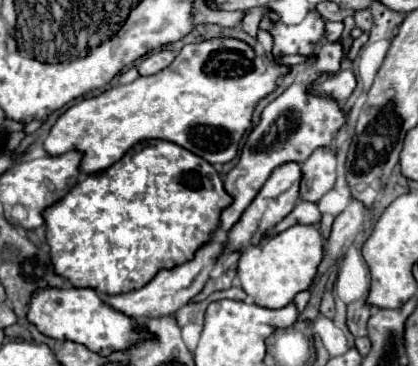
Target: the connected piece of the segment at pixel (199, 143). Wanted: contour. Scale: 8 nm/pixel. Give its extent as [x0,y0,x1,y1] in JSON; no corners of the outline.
[43,37,291,173]

